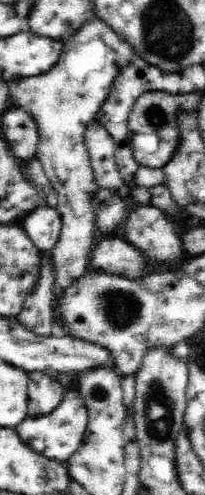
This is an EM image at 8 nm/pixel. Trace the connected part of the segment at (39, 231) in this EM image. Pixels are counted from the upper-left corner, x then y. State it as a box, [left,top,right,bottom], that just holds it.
[19,204,62,252]

